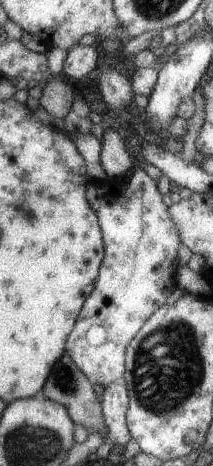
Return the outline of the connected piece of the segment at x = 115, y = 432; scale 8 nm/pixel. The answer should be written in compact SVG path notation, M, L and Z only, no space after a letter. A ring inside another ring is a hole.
M120 379L105 386L101 400L102 416L107 430L103 438L111 447L124 446L130 439L130 431L126 424L126 412L129 410L126 384Z

